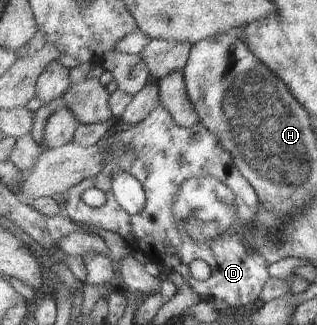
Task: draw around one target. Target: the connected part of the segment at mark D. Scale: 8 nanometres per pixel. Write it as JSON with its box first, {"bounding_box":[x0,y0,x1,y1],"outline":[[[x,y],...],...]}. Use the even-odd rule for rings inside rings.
{"bounding_box":[63,102,271,308],"outline":[[[161,102],[142,123],[109,139],[108,146],[111,147],[109,161],[112,161],[115,168],[110,171],[102,170],[99,176],[88,178],[69,190],[65,195],[63,215],[83,227],[94,225],[119,233],[128,249],[139,250],[150,261],[176,270],[188,280],[191,288],[199,293],[202,299],[218,297],[219,300],[224,299],[225,303],[230,303],[232,308],[244,308],[250,307],[261,297],[264,284],[271,278],[268,263],[260,254],[246,248],[240,233],[234,232],[238,222],[252,222],[256,219],[259,195],[249,179],[238,169],[230,152],[226,151],[221,141],[204,124],[198,122],[189,128],[181,126]],[[116,168],[128,171],[144,186],[146,202],[140,213],[128,213],[118,203],[116,196],[109,195],[113,176],[117,173]],[[90,187],[98,188],[105,195],[109,195],[102,207],[91,207],[82,201],[80,195]],[[198,259],[205,261],[211,269],[207,280],[196,280],[190,273],[190,263]]]}

